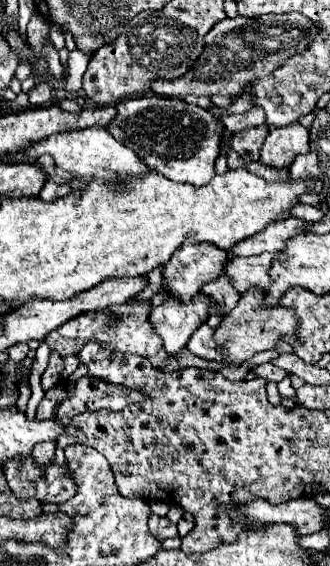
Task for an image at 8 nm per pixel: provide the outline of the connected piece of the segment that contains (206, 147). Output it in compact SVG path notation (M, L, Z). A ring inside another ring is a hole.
M169 96L125 98L115 108L117 116L107 130L115 140L131 146L147 166L173 182L187 182L191 186L211 182L223 138L223 122L219 122L217 114Z

